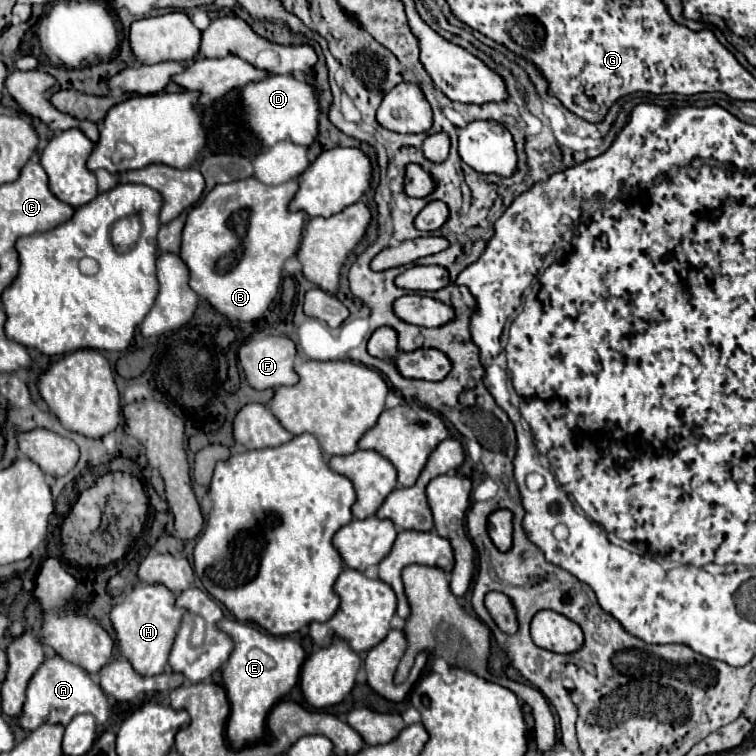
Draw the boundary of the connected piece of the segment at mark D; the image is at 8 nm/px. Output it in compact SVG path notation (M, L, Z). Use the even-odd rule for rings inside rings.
M269 75L263 81L249 83L241 91L247 125L263 145L271 147L279 141L291 139L297 145L309 147L317 139L319 129L319 91L307 81L297 81L293 75Z

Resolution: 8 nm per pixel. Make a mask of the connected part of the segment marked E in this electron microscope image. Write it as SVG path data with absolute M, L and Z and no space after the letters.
M237 619L219 621L219 629L229 633L235 641L235 649L223 669L223 687L231 703L227 737L233 749L241 749L247 743L265 739L265 719L273 705L298 683L305 651L291 637L277 637Z

